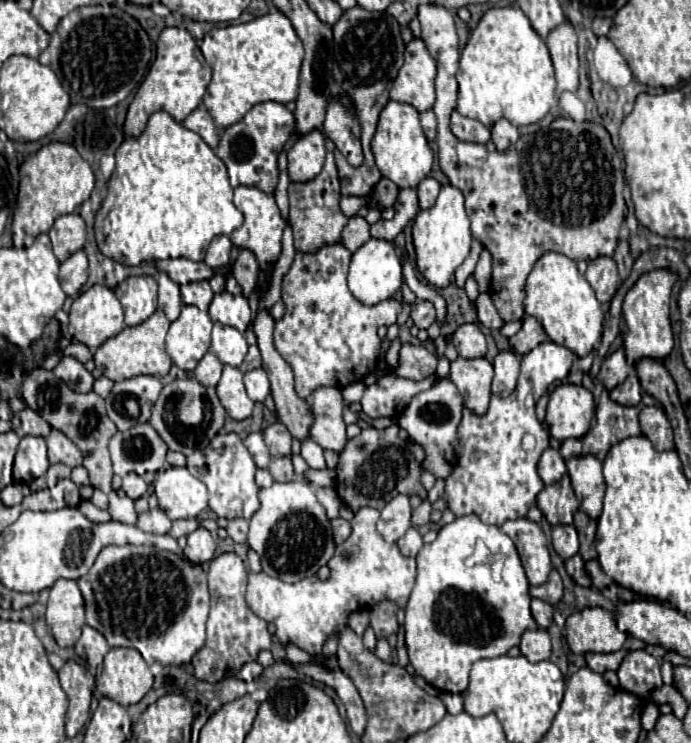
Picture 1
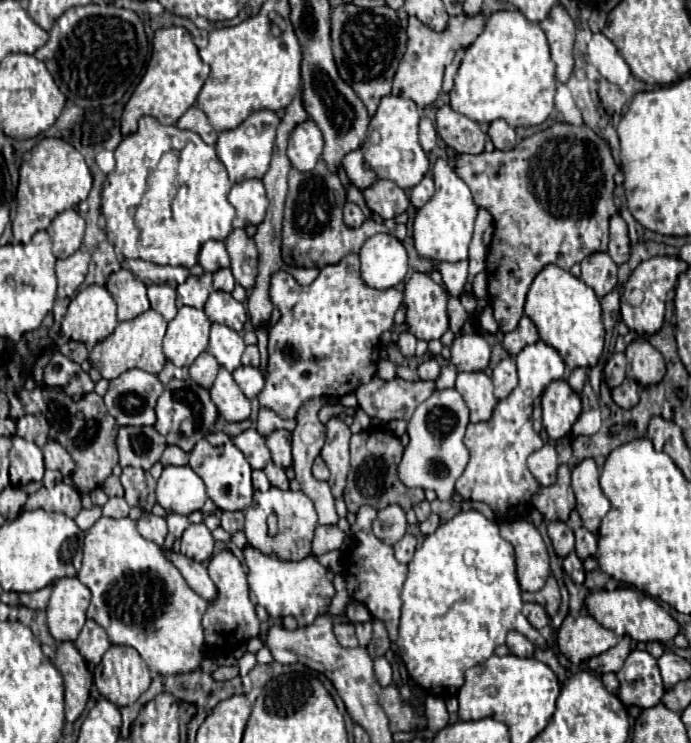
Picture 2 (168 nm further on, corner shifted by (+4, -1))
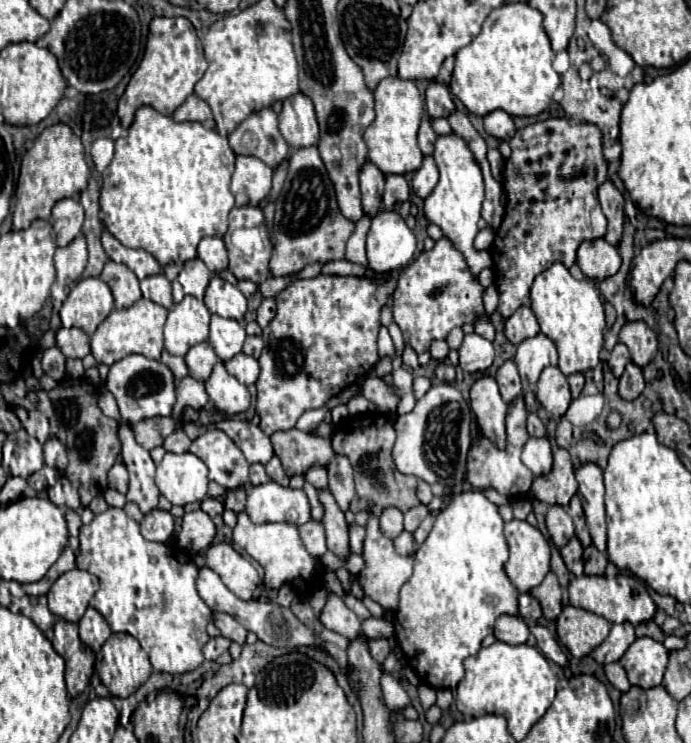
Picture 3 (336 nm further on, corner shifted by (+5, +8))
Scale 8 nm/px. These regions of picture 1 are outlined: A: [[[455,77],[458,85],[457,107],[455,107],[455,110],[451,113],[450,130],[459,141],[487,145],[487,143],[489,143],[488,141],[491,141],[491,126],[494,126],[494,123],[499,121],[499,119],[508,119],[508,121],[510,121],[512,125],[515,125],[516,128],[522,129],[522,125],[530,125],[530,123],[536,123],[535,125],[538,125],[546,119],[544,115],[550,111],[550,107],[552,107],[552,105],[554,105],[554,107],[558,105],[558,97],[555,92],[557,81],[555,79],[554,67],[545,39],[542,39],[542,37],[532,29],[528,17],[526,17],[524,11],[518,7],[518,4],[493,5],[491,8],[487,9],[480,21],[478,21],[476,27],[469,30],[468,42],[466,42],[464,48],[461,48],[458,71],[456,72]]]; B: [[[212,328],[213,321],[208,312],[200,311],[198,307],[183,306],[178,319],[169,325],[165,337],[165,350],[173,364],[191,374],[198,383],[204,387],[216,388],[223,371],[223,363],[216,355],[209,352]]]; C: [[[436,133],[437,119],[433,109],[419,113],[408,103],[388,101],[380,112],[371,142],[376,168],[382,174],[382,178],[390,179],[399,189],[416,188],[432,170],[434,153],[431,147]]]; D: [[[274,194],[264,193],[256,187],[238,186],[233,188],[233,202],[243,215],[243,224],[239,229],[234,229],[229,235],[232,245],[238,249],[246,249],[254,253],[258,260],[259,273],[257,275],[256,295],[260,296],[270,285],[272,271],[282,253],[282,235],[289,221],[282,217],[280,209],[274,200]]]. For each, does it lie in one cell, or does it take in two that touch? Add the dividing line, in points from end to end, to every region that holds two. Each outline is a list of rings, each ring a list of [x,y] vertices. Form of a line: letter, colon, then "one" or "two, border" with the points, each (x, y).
A: two, border (454, 110), (469, 118), (475, 118), (490, 128)
B: two, border (208, 352), (197, 363), (192, 373)
C: two, border (419, 113), (420, 126), (425, 137), (431, 143)
D: one

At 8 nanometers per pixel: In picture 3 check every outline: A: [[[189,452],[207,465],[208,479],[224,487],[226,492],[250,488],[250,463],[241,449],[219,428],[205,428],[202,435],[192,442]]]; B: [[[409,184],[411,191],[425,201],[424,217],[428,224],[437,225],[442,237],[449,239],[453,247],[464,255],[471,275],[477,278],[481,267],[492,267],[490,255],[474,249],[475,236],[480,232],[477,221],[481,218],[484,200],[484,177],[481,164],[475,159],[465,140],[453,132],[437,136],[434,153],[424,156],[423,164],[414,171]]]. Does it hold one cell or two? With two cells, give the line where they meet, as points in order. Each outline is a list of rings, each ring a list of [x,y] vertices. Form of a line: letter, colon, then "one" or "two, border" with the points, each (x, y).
A: one
B: two, border (432, 155), (437, 167), (438, 179), (424, 200)

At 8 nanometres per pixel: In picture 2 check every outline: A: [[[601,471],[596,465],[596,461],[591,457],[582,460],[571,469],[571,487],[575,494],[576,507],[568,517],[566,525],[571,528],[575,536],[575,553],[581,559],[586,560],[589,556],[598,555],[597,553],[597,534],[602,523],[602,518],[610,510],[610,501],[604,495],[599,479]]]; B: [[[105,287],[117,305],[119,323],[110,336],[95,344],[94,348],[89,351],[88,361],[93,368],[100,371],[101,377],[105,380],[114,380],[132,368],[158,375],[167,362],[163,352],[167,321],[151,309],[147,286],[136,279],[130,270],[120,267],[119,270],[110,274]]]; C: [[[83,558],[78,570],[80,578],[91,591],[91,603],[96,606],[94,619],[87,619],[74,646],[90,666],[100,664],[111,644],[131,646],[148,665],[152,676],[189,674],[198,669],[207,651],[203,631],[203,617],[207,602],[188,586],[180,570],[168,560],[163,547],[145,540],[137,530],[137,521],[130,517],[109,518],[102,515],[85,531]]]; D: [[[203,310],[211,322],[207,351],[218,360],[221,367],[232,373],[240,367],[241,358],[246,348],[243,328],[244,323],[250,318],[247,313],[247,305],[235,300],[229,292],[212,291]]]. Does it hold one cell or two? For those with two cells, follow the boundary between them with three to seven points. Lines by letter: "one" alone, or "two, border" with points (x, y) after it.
A: two, border (575, 511), (583, 525), (596, 535)
B: two, border (150, 309), (142, 311), (131, 319), (119, 322)
C: two, border (94, 619), (106, 632), (111, 643)
D: two, border (211, 323), (222, 323), (242, 334)

